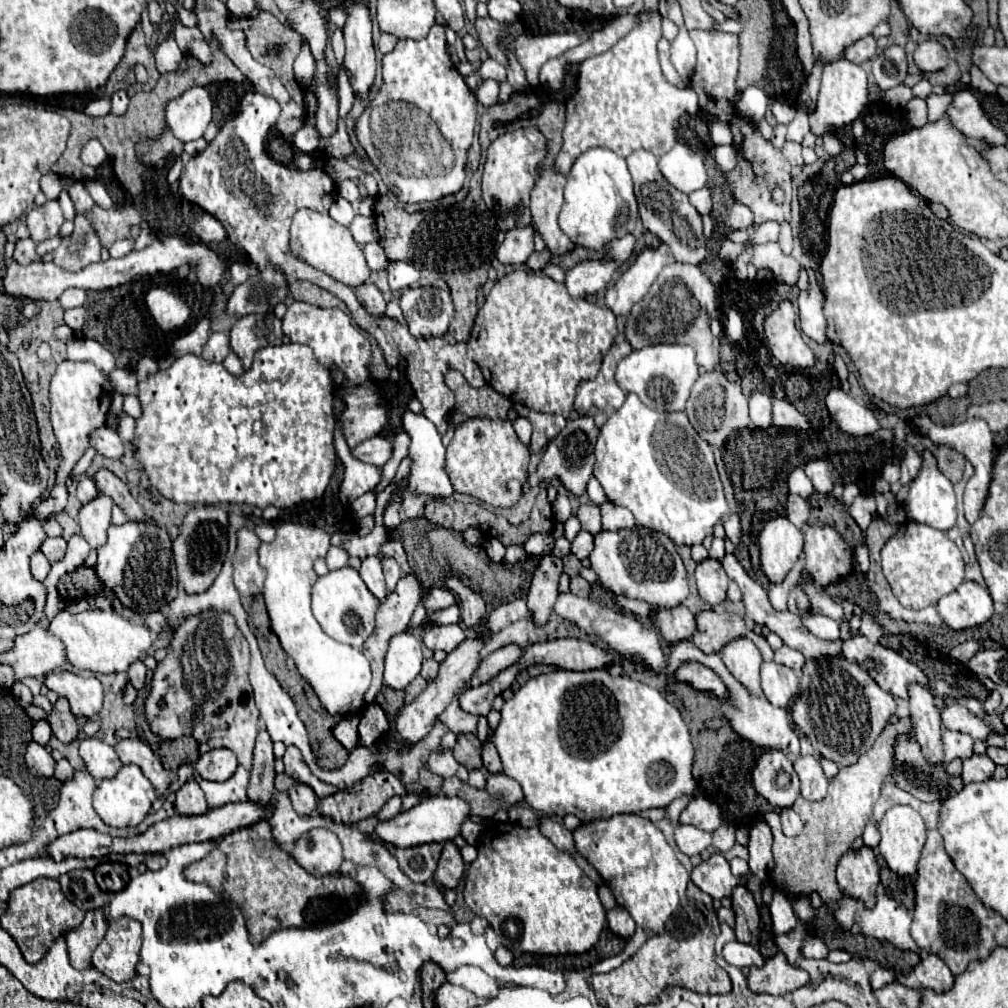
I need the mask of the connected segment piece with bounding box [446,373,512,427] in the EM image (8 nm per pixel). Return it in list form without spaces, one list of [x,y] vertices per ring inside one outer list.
[[[462,373],[448,375],[446,385],[456,393],[456,407],[448,421],[452,427],[458,427],[460,423],[474,417],[490,417],[504,421],[508,409],[512,407],[512,401],[490,389],[490,385],[484,385],[480,389],[470,387]]]

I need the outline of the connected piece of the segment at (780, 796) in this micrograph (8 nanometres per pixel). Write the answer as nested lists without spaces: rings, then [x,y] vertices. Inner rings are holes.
[[[778,749],[762,753],[752,779],[754,789],[774,807],[792,807],[800,795],[800,783],[792,761]]]

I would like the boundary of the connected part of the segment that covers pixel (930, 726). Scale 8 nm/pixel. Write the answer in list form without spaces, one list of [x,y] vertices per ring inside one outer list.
[[[912,683],[908,685],[908,707],[914,735],[922,745],[922,753],[926,753],[926,757],[934,757],[934,761],[942,761],[942,721],[936,697],[926,685]]]

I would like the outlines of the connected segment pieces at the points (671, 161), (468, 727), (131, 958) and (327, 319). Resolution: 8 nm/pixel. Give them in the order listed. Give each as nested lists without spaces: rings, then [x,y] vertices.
[[[676,143],[668,153],[664,153],[658,159],[658,169],[666,181],[682,193],[692,193],[708,183],[702,157],[684,143]]]
[[[454,697],[452,703],[438,715],[438,721],[444,723],[456,735],[460,735],[460,733],[476,733],[476,717],[462,711],[462,707],[458,703],[458,697]]]
[[[132,917],[112,919],[104,941],[92,955],[92,965],[116,983],[128,981],[136,975],[136,963],[140,959],[142,925]]]
[[[292,301],[282,319],[282,331],[290,337],[292,343],[310,345],[318,363],[332,369],[338,367],[344,375],[340,385],[334,385],[340,399],[346,403],[346,409],[338,415],[338,423],[342,423],[342,435],[350,449],[354,449],[364,439],[370,439],[382,431],[386,425],[390,411],[384,399],[380,397],[380,389],[376,381],[370,377],[370,357],[372,347],[368,335],[354,325],[354,319],[338,307],[316,307],[304,301]]]

